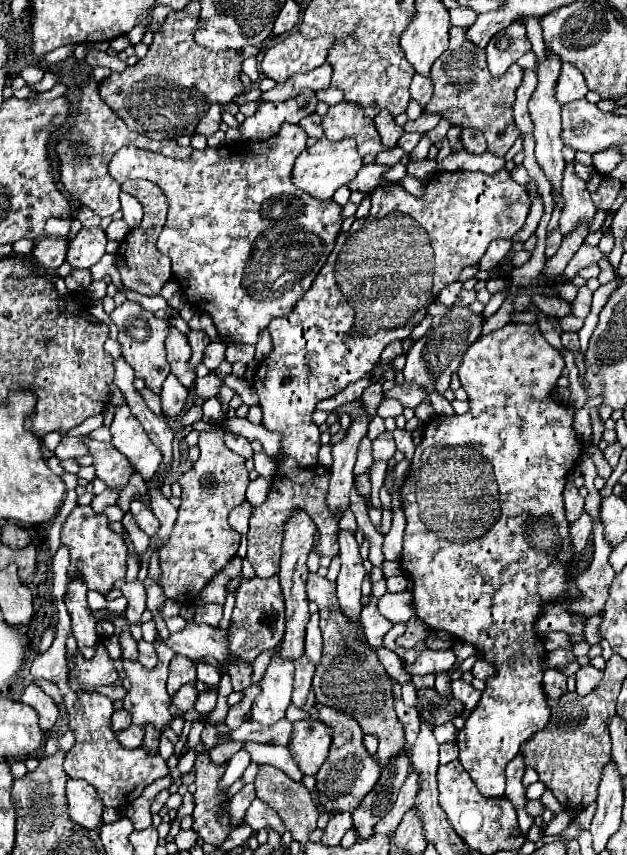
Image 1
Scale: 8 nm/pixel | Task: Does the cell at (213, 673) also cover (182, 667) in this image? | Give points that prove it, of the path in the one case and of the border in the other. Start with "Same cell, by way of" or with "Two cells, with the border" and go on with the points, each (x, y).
Two cells, with the border (196, 661), (197, 679), (200, 682), (203, 682), (212, 687)

